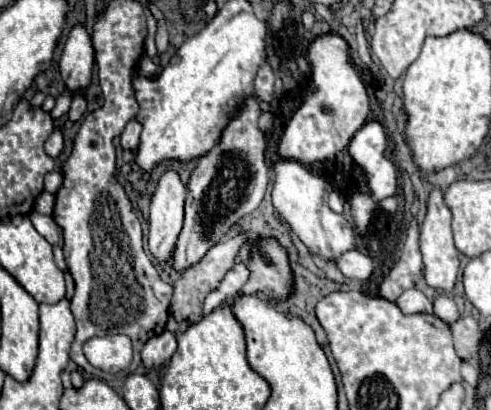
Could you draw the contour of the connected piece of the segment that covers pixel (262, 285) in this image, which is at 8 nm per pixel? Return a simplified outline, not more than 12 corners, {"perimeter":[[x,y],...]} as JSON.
{"perimeter":[[274,239],[252,249],[242,293],[290,293],[288,255]]}

